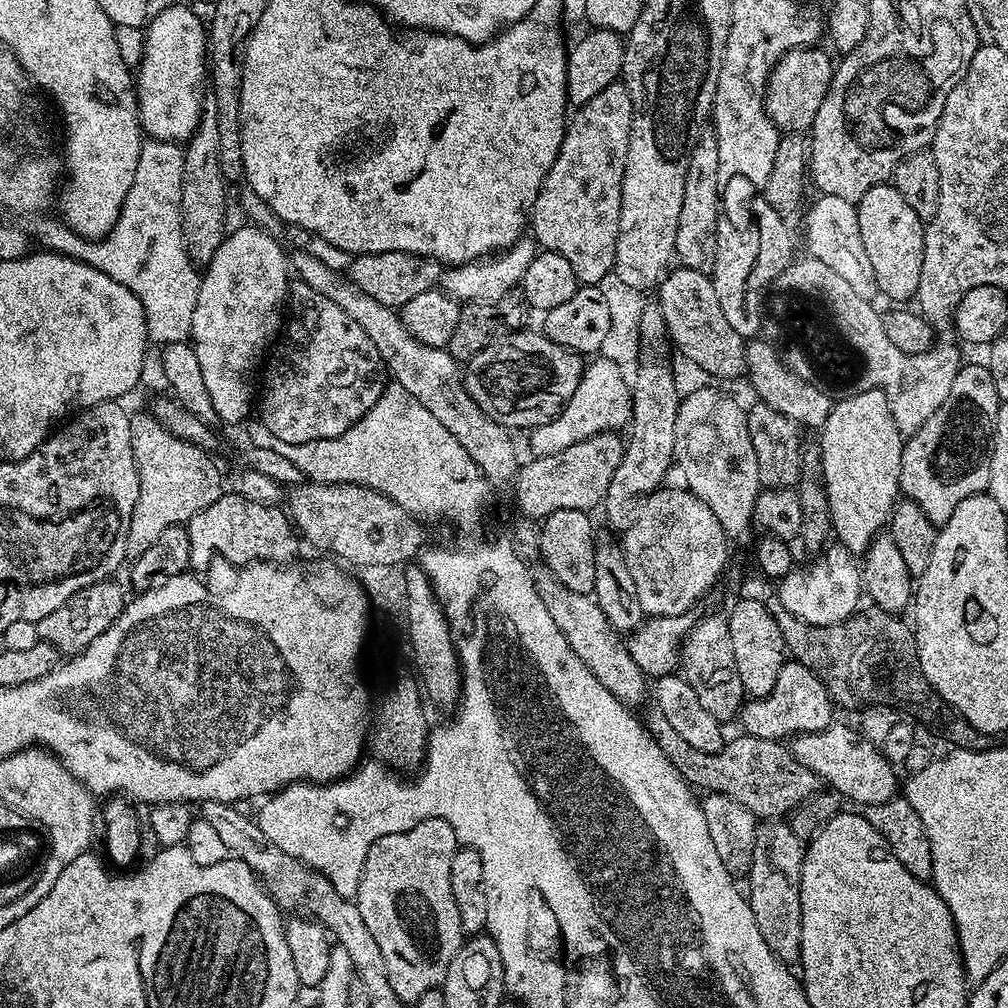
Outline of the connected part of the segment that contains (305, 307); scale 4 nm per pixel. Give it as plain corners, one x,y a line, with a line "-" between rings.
298,278
290,284
290,312
291,308
292,317
286,320
288,337
281,342
276,353
271,353
272,361
262,372
262,383
258,388
259,423
264,424
274,438
282,438
282,442
291,444
338,438
354,427
384,395
386,369
378,354
378,346
370,342
366,330
362,330
342,306
334,306
330,298
322,298
318,290
310,290
310,286

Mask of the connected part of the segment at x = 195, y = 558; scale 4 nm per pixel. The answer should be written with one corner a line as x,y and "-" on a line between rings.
225,494
214,502
214,506
206,506
206,510
194,514
186,527
193,569
206,569
214,557
224,557
236,565
248,565
256,561
287,565
296,560
294,525
287,511
280,506
271,508
262,502
250,502
250,498

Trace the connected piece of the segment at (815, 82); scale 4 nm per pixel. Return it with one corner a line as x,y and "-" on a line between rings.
820,46
790,50
772,68
768,79
768,93
764,109
777,128
788,134
804,134
809,131
832,84
834,60

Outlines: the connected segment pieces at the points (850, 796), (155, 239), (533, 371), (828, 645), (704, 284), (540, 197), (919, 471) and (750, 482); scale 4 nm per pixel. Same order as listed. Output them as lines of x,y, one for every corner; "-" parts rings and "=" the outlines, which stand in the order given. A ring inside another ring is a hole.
833,722
827,728
795,737
790,744
792,753
831,791
839,792
845,801
857,800
860,806
881,804
898,792
897,769
885,758
873,741
864,739
855,727
=
145,139
130,191
118,222
101,240
87,240
71,232
63,220
44,214
26,231
45,252
74,258
119,282
139,298
146,314
146,330
153,345
183,344
191,337
200,274
189,258
181,224
184,151
174,142
=
524,331
509,332
490,346
486,346
467,361
462,372
464,385
470,398
478,402
478,406
491,420
509,430
517,430
516,428
531,430
541,428
543,424
549,424
578,390
578,382
584,377
586,367
585,361
580,361
583,360
581,353
571,352
568,348
558,346
558,342
544,335
543,331
=
772,598
767,601
768,609
770,610
770,614
774,618
774,622
778,622
778,630
782,630
782,638
784,639
784,647
786,649
787,655
791,657
791,659
796,660
802,666
806,666
810,671
813,672
814,675
817,676
818,679
825,682
832,682
828,684
828,694
832,698
833,705
839,706
840,704
844,708
856,708
855,710
863,709
865,706
871,706
874,704
886,704
891,705
893,703
892,696
896,701
894,701
895,707
899,709
901,713
909,712
910,715
913,716
911,719
913,721
921,720
924,724
929,724
930,727
933,728
934,731
937,732
938,735
941,736
942,739
948,740
952,736
952,727
955,724
959,725
961,723
960,713
955,712
953,708
947,702
945,702
941,696
934,690
934,686
930,686
930,682
926,678
926,674
922,674
922,666
920,665
920,659
918,658
918,650
916,649
916,634
911,623
908,624
904,621
904,618
900,618
897,624
880,624
881,617
877,615
875,611
872,612
864,612
865,610
857,611
856,615
850,617
848,620
843,620
841,624
831,624
830,626
814,626
813,624
807,624
806,622
802,622
798,618
794,618
794,614
790,614
790,610
786,610
782,606
782,602
779,598
-
840,676
840,684
834,684
832,680
838,679
=
676,266
665,275
658,285
660,301
658,307
660,313
664,315
664,321
668,326
668,337
671,343
689,360
692,364
697,364
704,372
709,372
712,376
717,376
720,380
732,380
735,376
743,377
746,372
746,340
730,326
722,306
718,306
718,294
714,294
714,286
709,273
690,270
683,266
=
617,82
575,112
567,121
558,158
532,203
530,232
543,251
562,254
570,262
581,285
600,286
616,267
622,178
630,150
634,102
628,85
=
965,363
954,378
954,386
950,386
950,394
946,394
946,402
922,422
916,432
904,440
902,450
902,466
900,467
900,491
930,518
934,525
945,524
954,514
954,506
962,502
962,498
979,496
987,493
990,482
990,454
992,453
992,435
998,418
998,410
1002,401
994,386
994,378
990,374
987,363
=
696,388
689,396
687,393
680,401
676,419
674,460
684,471
687,491
714,510
714,518
718,518
729,541
736,542
739,536
746,535
762,485
754,442
750,442
748,413
743,407
740,409
739,402
712,388

